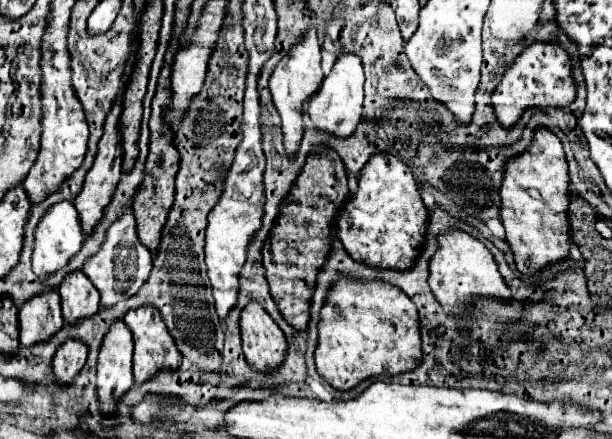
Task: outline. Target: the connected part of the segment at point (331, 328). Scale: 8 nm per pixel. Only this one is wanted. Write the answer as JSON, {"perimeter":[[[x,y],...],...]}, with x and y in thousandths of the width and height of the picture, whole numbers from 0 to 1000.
{"perimeter":[[[554,636],[538,672],[534,690],[525,708],[521,731],[521,786],[515,795],[515,831],[518,850],[538,868],[554,891],[570,891],[583,882],[590,868],[609,854],[652,854],[678,841],[688,822],[688,759],[685,759],[685,708],[678,690],[649,654],[632,649],[626,640],[577,640],[577,636]]]}

